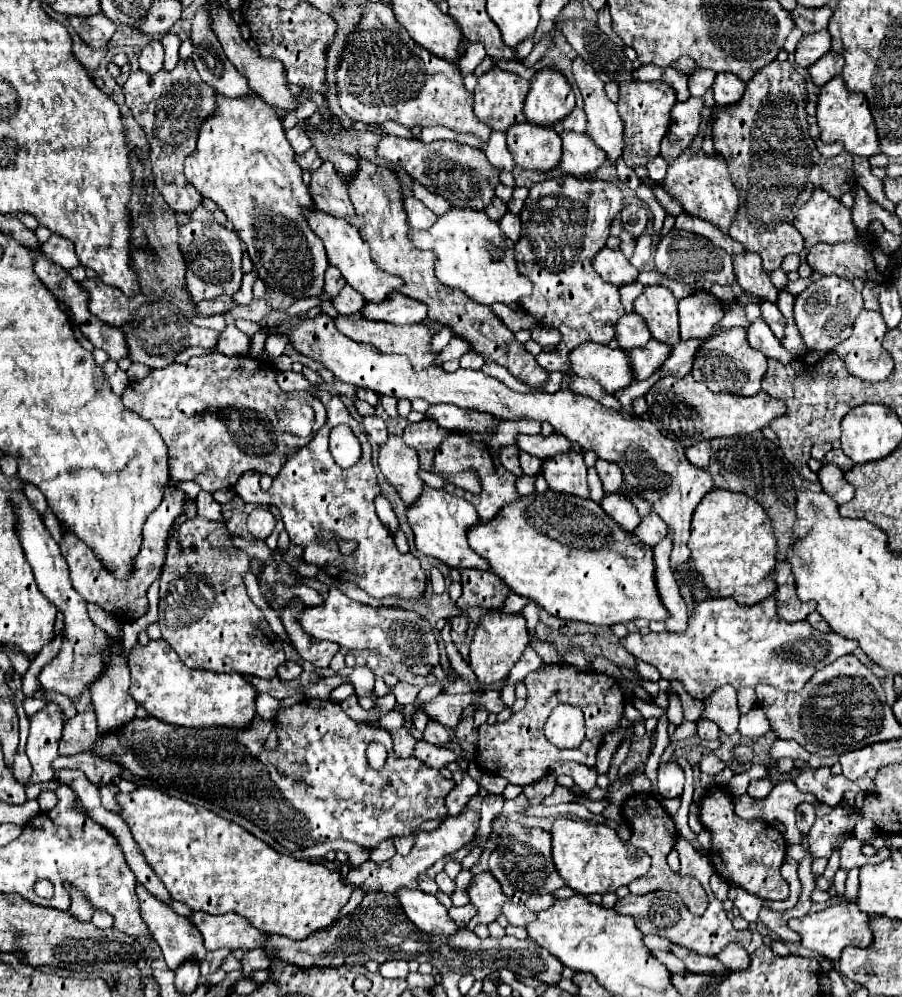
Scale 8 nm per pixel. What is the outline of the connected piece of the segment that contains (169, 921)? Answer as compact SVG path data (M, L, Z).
M141 883L135 885L135 893L137 893L139 905L141 905L143 921L147 923L149 931L153 933L153 939L155 939L157 945L161 947L163 957L165 957L165 961L167 961L167 967L169 967L171 971L175 971L185 959L191 959L191 957L197 957L197 959L201 961L207 951L205 951L205 947L203 947L203 937L199 935L197 927L195 927L187 917L179 917L167 903L163 903L163 901L157 899L157 897L153 897Z

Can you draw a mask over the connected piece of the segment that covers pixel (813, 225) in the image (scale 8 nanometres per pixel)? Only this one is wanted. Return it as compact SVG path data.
M815 189L809 203L797 211L793 225L805 239L805 249L799 253L803 257L799 267L801 277L807 277L805 255L815 243L841 243L857 237L857 229L851 221L851 211L823 189Z

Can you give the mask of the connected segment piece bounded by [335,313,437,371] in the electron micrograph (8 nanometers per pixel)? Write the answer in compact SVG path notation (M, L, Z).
M359 313L355 315L337 315L335 319L335 329L355 341L365 341L371 343L373 347L377 347L383 353L401 353L409 357L409 363L415 371L427 369L431 367L431 363L435 361L437 353L429 351L429 341L431 341L431 331L427 323L415 323L415 325L393 325L393 323L367 323L365 319L359 319Z

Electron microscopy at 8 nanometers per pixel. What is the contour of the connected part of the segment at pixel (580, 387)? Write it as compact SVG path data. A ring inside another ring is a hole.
M571 375L569 391L575 393L575 395L591 397L591 399L595 399L597 403L601 403L603 407L609 407L609 409L617 409L617 411L621 411L619 401L617 401L613 395L607 395L607 393L603 391L603 387L599 387L593 379L579 379L577 375Z

